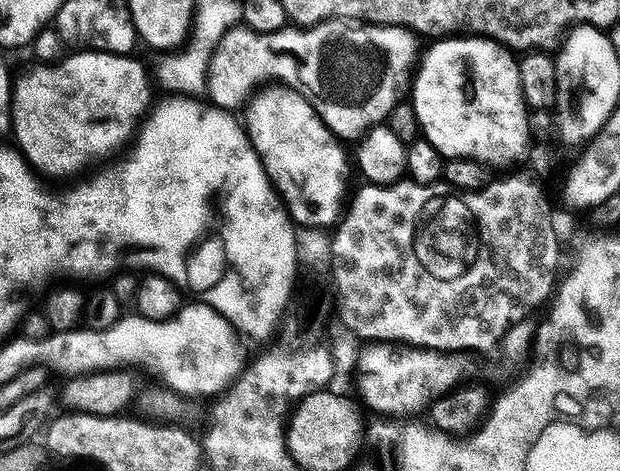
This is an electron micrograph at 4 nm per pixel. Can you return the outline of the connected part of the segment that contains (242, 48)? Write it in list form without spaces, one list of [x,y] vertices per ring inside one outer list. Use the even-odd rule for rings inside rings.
[[[337,17],[305,29],[288,30],[256,32],[250,27],[239,25],[224,33],[206,70],[205,94],[209,102],[223,109],[235,109],[238,106],[241,108],[259,85],[267,81],[277,81],[303,95],[312,105],[312,109],[316,109],[326,128],[338,136],[339,140],[357,141],[373,127],[389,120],[392,109],[398,104],[400,97],[405,96],[402,95],[405,91],[407,94],[412,83],[412,68],[416,63],[415,32],[404,27],[351,25],[347,20]]]

